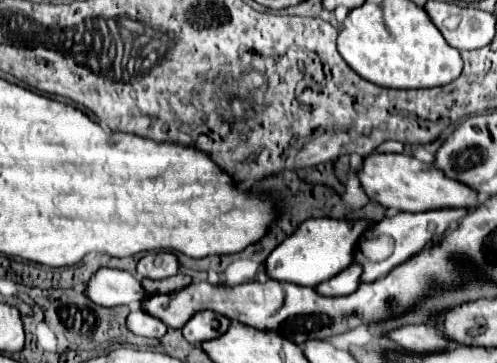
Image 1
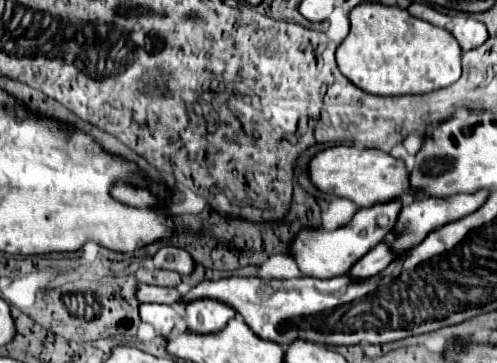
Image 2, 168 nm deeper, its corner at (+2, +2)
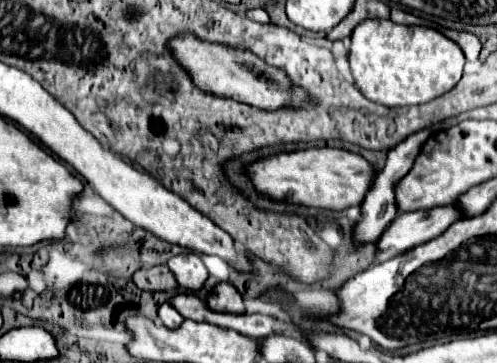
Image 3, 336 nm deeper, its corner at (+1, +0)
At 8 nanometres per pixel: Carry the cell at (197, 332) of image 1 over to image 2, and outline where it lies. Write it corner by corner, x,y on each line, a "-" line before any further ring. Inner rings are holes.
196,299
186,305
186,315
188,329
196,333
216,333
236,315
236,311
216,299

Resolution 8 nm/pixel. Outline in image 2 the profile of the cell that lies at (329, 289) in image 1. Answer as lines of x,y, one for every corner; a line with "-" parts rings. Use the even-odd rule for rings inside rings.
380,241
374,249
370,249
370,253
366,253
352,269
348,275
352,275
354,279
366,279
372,275
378,275
382,269
386,269
386,265
390,265
390,261
394,261
394,257
398,257
398,253
394,253
388,245
388,241

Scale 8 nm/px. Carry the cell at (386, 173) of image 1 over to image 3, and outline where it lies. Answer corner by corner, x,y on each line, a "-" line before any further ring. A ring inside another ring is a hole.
315,147
293,153
279,153
261,161
255,161
249,167
249,177
253,187
259,193
269,195
271,199
285,199
305,207
343,211
353,205
361,205
365,193
371,189
377,167
371,165
365,157
337,147

